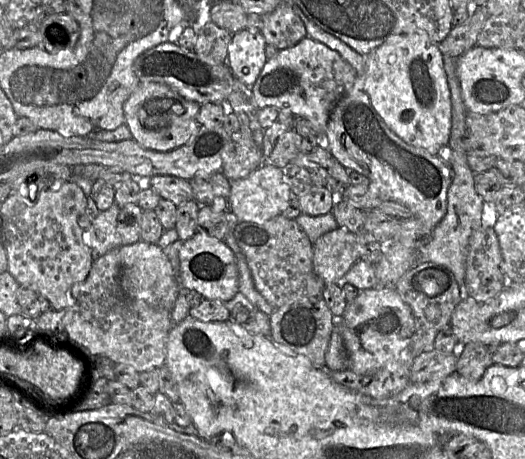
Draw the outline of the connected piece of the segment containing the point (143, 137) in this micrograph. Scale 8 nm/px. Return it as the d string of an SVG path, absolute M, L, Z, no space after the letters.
M142 84L125 106L126 124L135 141L157 152L170 152L194 139L200 128L200 107L166 85Z

